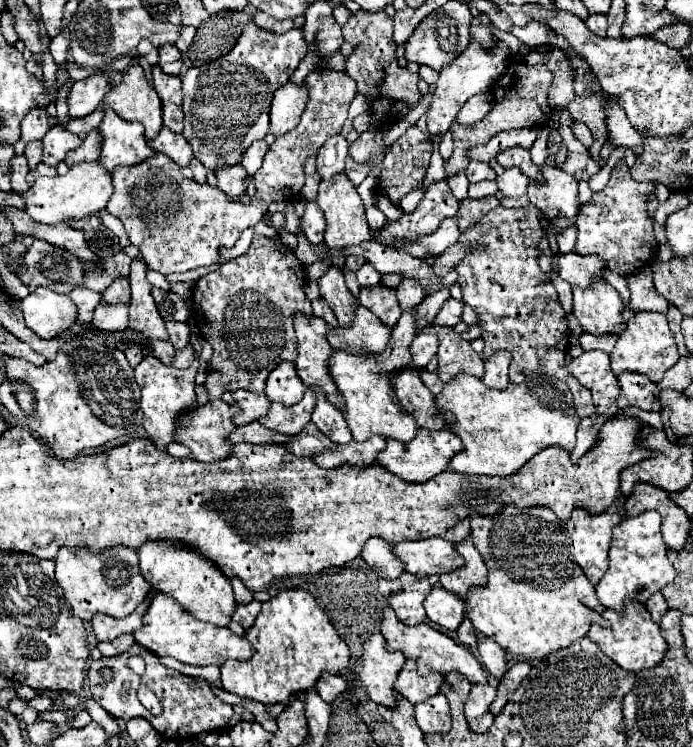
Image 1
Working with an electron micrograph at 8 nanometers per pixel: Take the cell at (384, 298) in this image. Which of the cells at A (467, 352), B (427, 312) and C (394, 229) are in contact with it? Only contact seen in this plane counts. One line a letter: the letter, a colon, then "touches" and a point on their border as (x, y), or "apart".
A: apart
B: apart
C: apart

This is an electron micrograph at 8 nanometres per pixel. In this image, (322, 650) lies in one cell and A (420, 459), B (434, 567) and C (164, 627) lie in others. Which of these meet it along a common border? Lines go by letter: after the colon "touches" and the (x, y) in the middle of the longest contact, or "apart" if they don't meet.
A: apart
B: apart
C: touches (241, 659)

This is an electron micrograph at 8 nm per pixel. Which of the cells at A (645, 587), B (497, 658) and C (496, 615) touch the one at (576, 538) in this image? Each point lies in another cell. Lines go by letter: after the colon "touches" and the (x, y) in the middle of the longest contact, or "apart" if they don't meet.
A: touches (608, 550)
B: apart
C: touches (570, 544)

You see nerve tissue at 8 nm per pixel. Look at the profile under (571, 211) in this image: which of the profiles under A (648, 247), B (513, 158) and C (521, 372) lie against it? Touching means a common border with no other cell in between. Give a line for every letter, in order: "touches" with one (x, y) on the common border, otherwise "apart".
A: touches (578, 213)
B: touches (542, 177)
C: touches (536, 207)

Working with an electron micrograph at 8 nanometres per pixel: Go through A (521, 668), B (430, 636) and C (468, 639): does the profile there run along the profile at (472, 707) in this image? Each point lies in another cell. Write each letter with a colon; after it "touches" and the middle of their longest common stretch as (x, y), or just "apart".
A: touches (491, 703)
B: touches (479, 682)
C: apart

